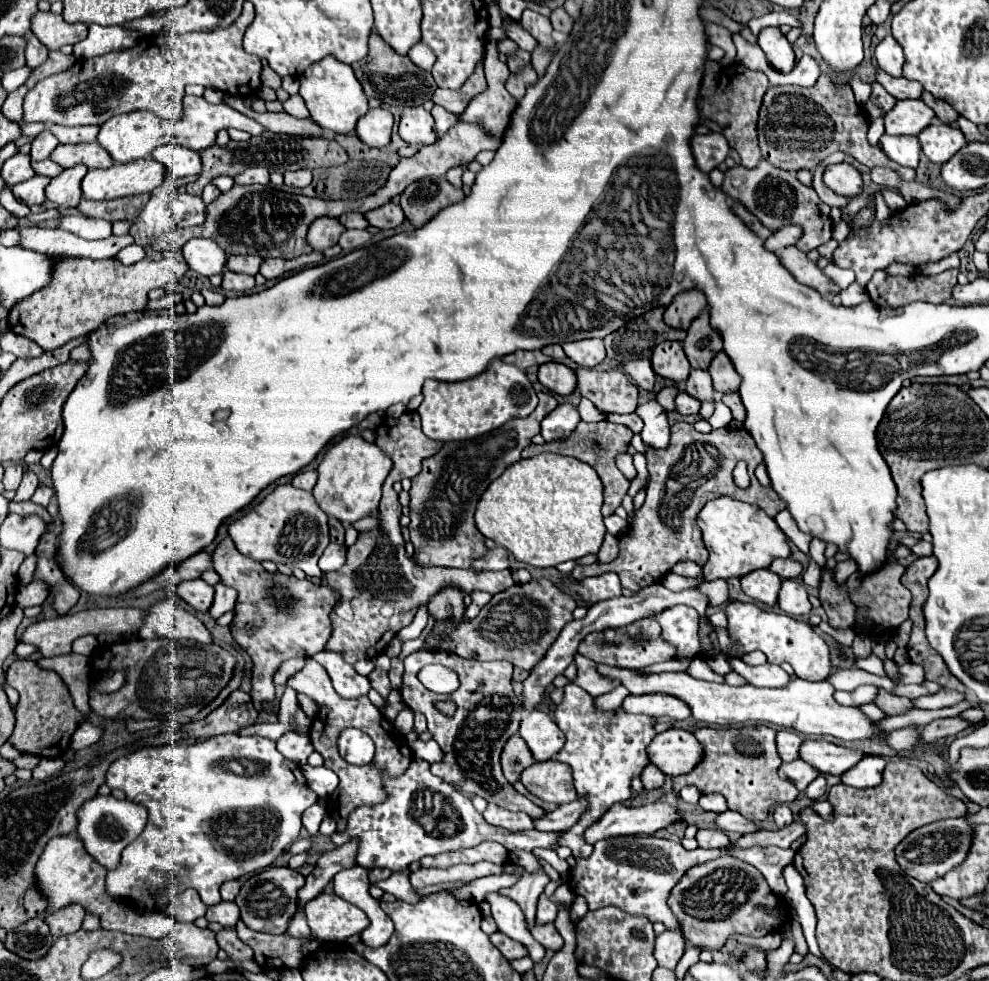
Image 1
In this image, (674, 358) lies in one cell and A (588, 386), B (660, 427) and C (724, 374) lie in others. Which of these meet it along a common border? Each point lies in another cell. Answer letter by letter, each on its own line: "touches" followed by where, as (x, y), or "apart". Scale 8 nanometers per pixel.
A: apart
B: apart
C: apart

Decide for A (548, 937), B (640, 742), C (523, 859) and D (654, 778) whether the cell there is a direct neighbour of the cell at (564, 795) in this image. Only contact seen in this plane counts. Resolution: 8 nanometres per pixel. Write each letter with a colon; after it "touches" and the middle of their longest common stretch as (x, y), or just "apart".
A: apart
B: touches (572, 774)
C: apart
D: apart

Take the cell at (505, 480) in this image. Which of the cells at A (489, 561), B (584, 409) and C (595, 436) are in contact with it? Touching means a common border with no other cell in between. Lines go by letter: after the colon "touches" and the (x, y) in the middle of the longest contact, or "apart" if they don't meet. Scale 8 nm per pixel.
A: touches (503, 547)
B: apart
C: touches (580, 461)

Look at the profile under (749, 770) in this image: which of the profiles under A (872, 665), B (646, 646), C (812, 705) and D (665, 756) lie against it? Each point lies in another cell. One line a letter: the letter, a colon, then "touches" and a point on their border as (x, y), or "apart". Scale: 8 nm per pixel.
A: apart
B: apart
C: touches (752, 723)
D: touches (698, 760)

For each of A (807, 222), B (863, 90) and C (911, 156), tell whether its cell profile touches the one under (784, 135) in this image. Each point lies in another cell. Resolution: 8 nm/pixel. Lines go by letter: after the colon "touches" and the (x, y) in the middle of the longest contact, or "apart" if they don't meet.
A: touches (778, 166)
B: touches (854, 96)
C: touches (893, 159)

